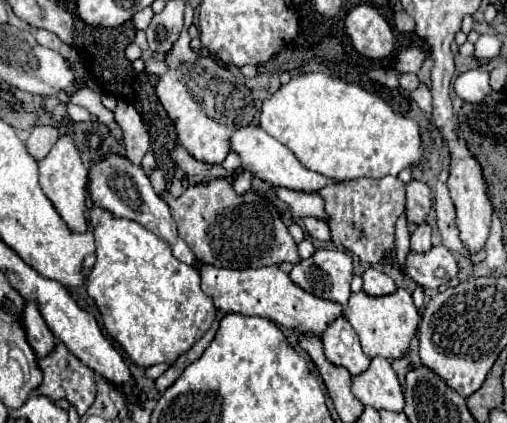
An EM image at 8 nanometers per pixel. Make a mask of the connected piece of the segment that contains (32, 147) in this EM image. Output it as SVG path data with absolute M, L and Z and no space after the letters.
M36 126L26 140L26 148L30 156L34 156L36 160L42 160L58 136L60 136L60 130L56 126Z

